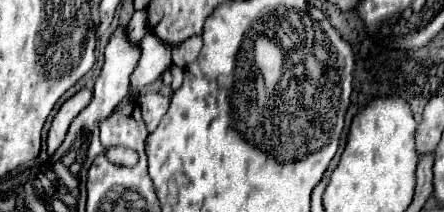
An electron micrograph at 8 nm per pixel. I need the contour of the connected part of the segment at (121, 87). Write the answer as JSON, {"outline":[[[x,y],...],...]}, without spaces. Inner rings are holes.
{"outline":[[[116,26],[116,30],[114,30],[112,36],[110,36],[110,42],[106,44],[106,50],[104,50],[104,66],[102,66],[100,76],[96,78],[92,102],[72,120],[70,130],[68,130],[68,134],[66,134],[66,140],[64,140],[62,146],[60,146],[60,152],[64,152],[64,148],[66,148],[66,150],[72,148],[72,144],[76,142],[76,138],[78,138],[82,132],[86,132],[86,134],[96,132],[100,120],[106,118],[106,116],[110,116],[112,110],[114,110],[124,98],[130,98],[130,96],[132,96],[130,76],[132,76],[132,72],[134,72],[138,60],[140,60],[140,46],[134,44],[134,42],[128,38],[126,28]]]}

